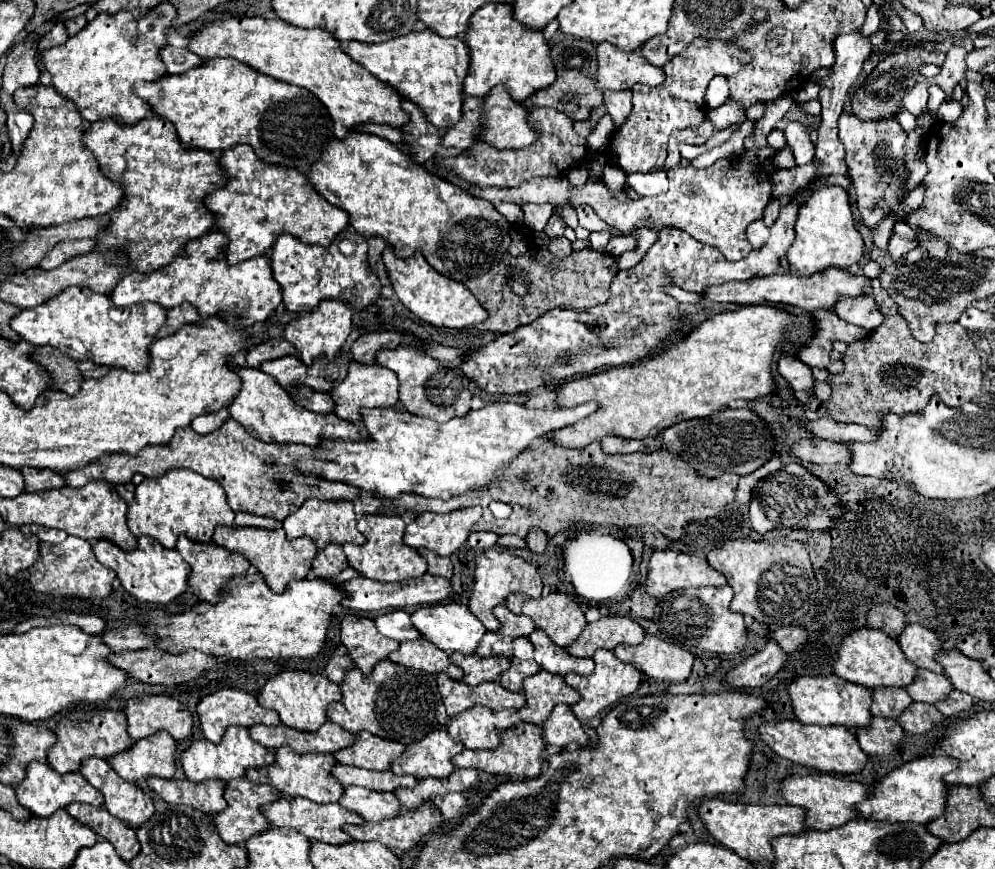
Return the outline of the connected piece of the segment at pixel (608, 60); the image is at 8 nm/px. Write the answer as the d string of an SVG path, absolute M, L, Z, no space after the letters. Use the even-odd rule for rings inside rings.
M598 43L596 57L598 57L596 87L600 91L632 89L632 85L636 83L660 85L666 79L664 71L660 67L648 65L640 51L624 53L610 43Z

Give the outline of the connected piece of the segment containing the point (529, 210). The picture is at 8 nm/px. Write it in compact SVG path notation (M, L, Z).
M526 203L526 205L522 205L522 209L524 209L524 223L534 233L540 233L544 229L544 225L548 223L554 207L552 205L532 205L532 203Z

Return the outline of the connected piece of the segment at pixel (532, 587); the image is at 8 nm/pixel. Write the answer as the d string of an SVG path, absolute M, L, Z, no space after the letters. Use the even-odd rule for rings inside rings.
M492 547L492 549L484 549L482 553L478 553L474 557L476 569L474 569L474 587L470 593L470 611L482 621L482 625L490 631L490 629L498 629L500 623L498 619L492 615L494 605L504 603L508 593L524 593L528 597L540 597L542 595L542 579L540 573L536 571L536 567L528 561L524 561L522 557L512 555L510 551L502 549L502 547Z

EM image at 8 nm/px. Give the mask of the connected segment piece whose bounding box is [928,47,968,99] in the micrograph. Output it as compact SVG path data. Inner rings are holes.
M952 47L940 67L940 73L936 77L928 79L930 85L938 85L946 93L946 99L950 99L952 89L962 83L962 77L966 71L966 65L964 65L966 55L968 55L968 51L964 51L962 47Z

